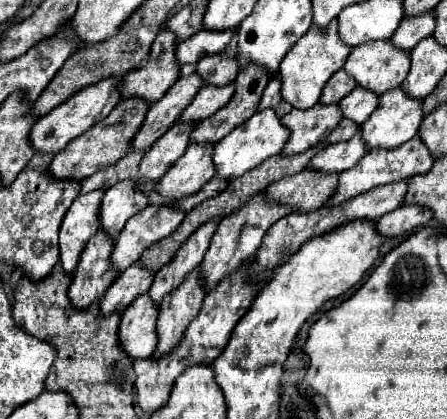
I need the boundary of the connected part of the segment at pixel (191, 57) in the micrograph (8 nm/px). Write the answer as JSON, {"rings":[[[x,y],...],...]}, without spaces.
{"rings":[[[228,28],[228,30],[200,30],[198,34],[190,36],[188,40],[182,40],[176,48],[178,64],[180,66],[194,64],[202,56],[212,56],[212,54],[224,52],[232,34],[234,34],[232,28]]]}

